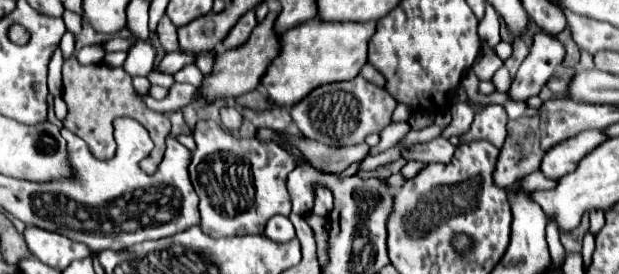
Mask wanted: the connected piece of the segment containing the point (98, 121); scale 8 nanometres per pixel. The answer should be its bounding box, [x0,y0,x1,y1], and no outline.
[63,55,171,175]

